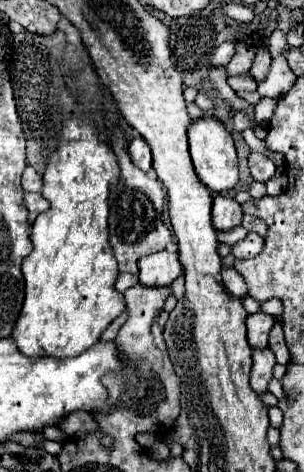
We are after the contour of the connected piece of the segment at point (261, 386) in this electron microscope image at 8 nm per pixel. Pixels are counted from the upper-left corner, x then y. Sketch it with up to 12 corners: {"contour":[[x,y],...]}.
{"contour":[[253,352],[251,388],[265,394],[273,378],[273,352]]}

